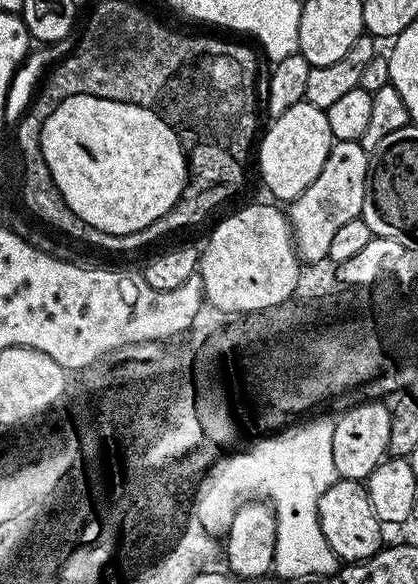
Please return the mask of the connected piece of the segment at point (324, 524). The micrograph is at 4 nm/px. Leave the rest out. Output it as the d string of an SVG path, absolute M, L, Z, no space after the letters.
M336 479L335 484L321 494L319 525L321 534L325 534L325 542L329 542L343 562L367 560L385 544L385 528L377 514L373 514L373 502L369 502L366 483L357 480Z

